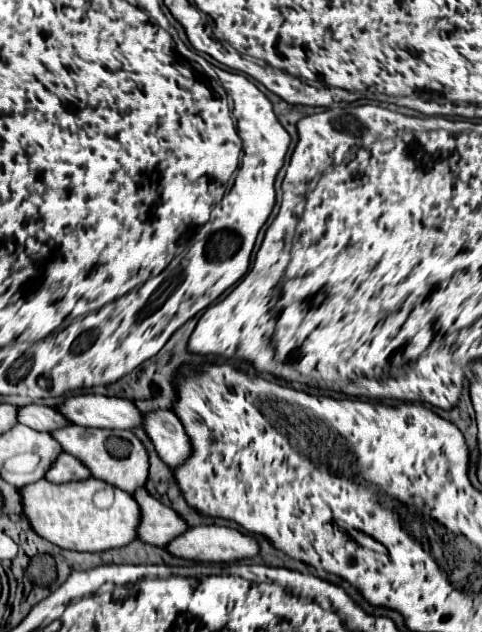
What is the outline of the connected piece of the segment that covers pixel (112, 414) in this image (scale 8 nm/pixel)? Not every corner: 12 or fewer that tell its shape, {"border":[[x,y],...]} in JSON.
{"border":[[69,397],[57,407],[71,423],[135,429],[143,413],[131,399]]}

